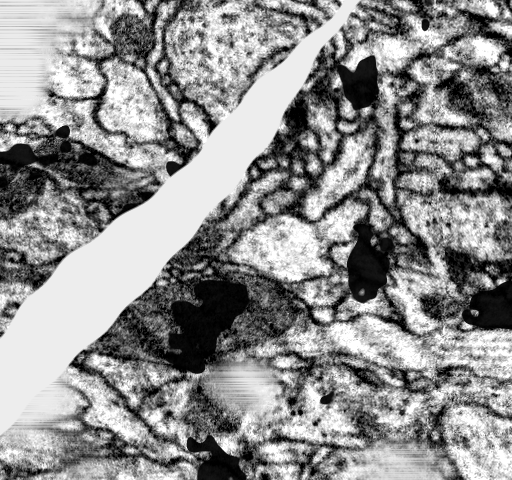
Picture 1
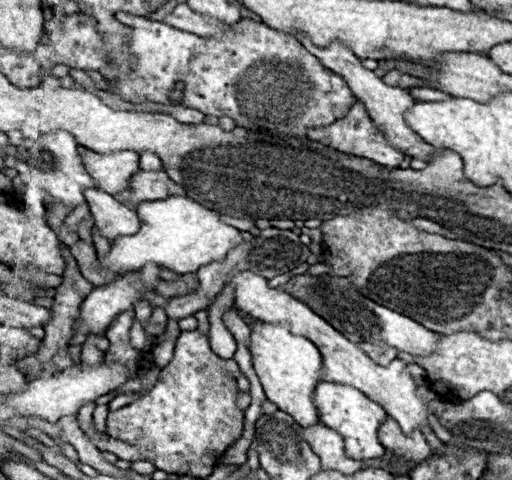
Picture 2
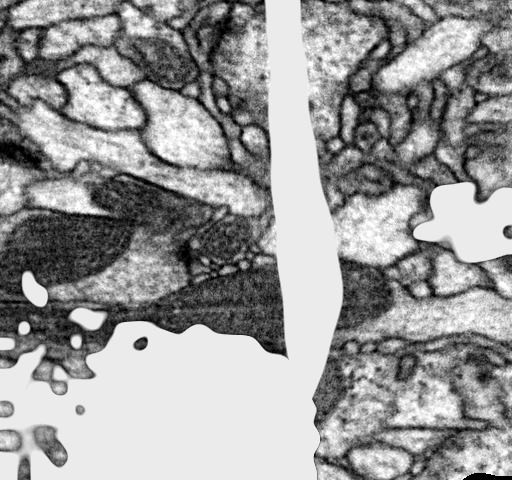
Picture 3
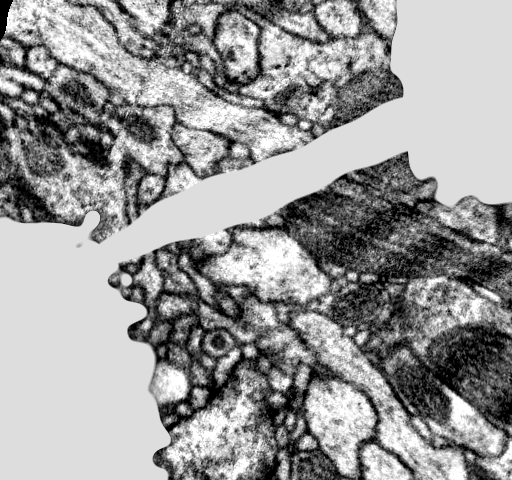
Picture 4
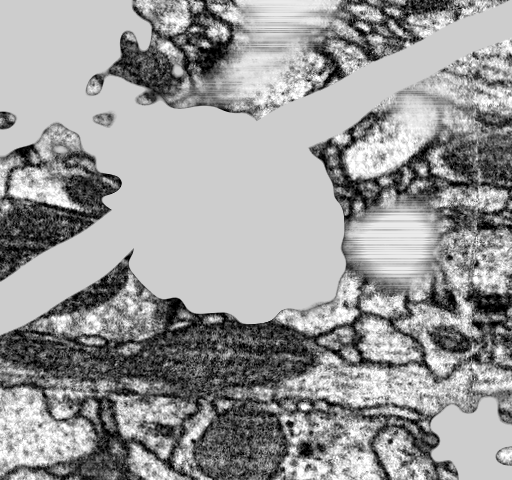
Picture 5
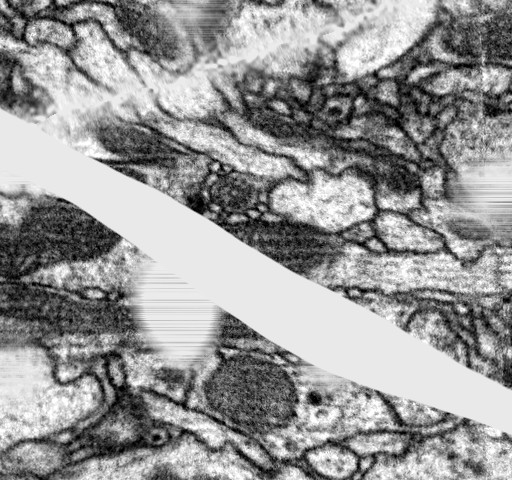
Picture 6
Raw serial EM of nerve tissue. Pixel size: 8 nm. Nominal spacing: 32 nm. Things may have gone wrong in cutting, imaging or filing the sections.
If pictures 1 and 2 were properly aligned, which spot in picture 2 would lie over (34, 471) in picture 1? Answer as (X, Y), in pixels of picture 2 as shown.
(463, 51)

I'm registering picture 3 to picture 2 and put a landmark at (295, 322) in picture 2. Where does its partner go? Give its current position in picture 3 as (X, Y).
(192, 178)

